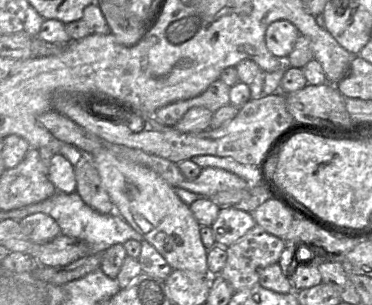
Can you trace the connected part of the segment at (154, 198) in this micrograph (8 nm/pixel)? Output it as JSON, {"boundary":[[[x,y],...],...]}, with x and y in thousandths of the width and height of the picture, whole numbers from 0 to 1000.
{"boundary":[[[258,492],[242,518],[306,669],[309,695],[430,830],[462,885],[562,902],[559,820],[538,780],[540,741],[511,679],[478,646],[460,607],[417,561],[325,528],[285,492]]]}

